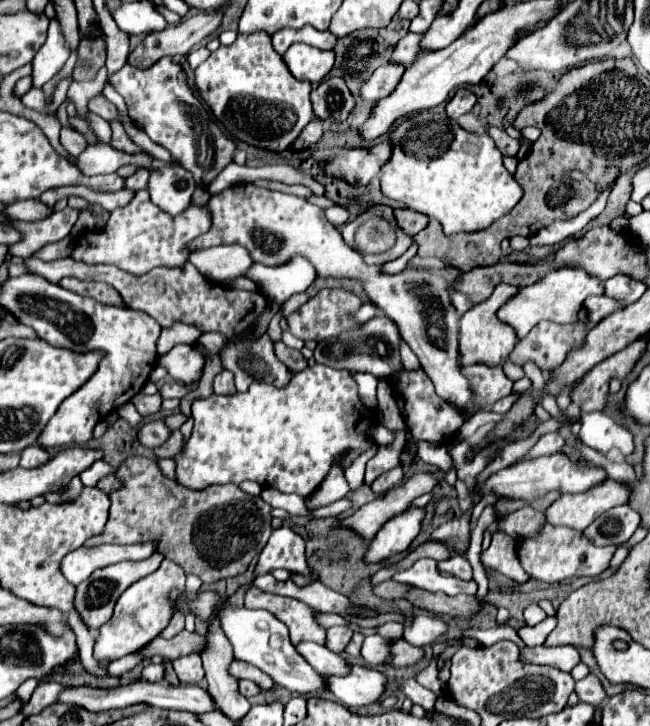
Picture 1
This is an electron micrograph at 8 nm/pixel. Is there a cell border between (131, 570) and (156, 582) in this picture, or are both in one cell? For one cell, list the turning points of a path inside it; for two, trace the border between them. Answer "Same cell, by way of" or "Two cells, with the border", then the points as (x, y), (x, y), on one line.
Two cells, with the border (95, 634), (111, 619), (115, 603), (125, 592), (125, 589), (130, 587), (135, 581), (154, 573), (165, 559)

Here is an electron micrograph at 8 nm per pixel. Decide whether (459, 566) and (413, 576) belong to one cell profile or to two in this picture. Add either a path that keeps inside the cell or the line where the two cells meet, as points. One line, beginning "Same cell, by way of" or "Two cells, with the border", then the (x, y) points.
Two cells, with the border (436, 562), (437, 569), (440, 572), (442, 572), (442, 574), (450, 574), (450, 576), (455, 576), (459, 579), (472, 580)

